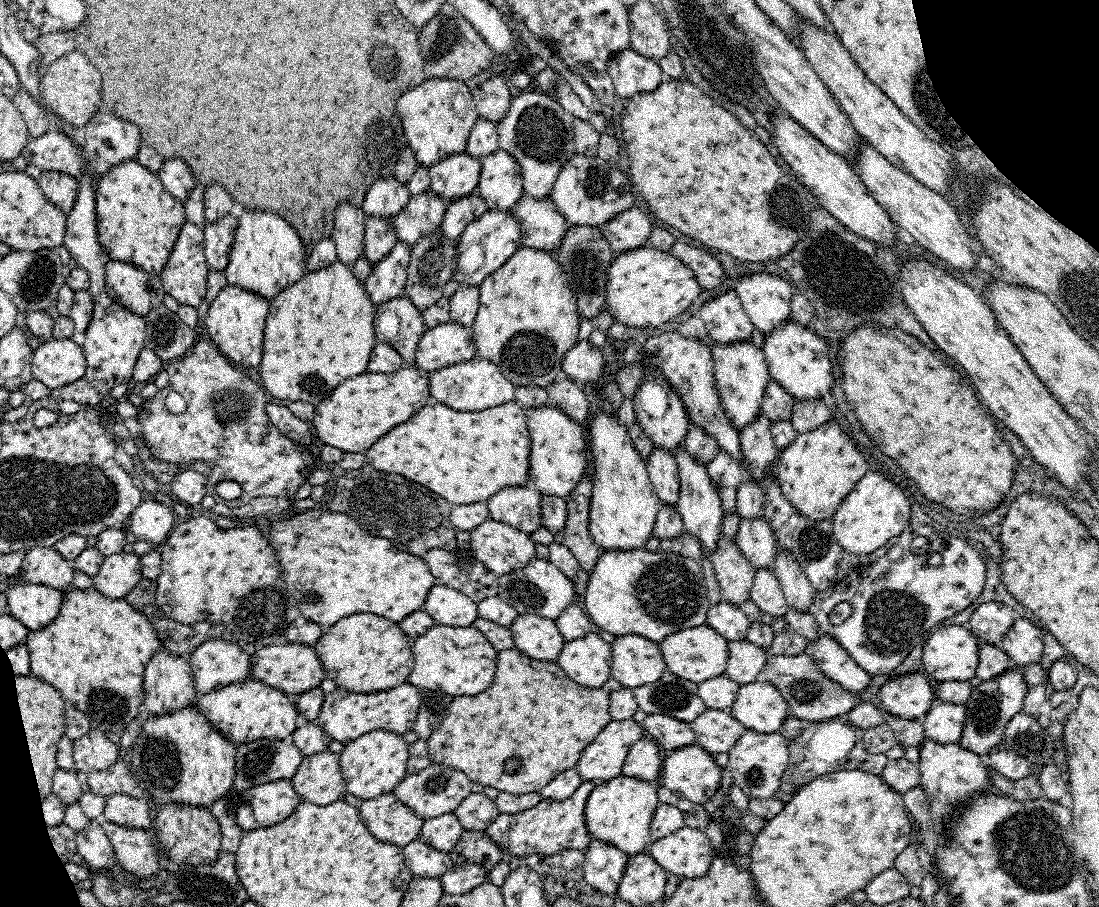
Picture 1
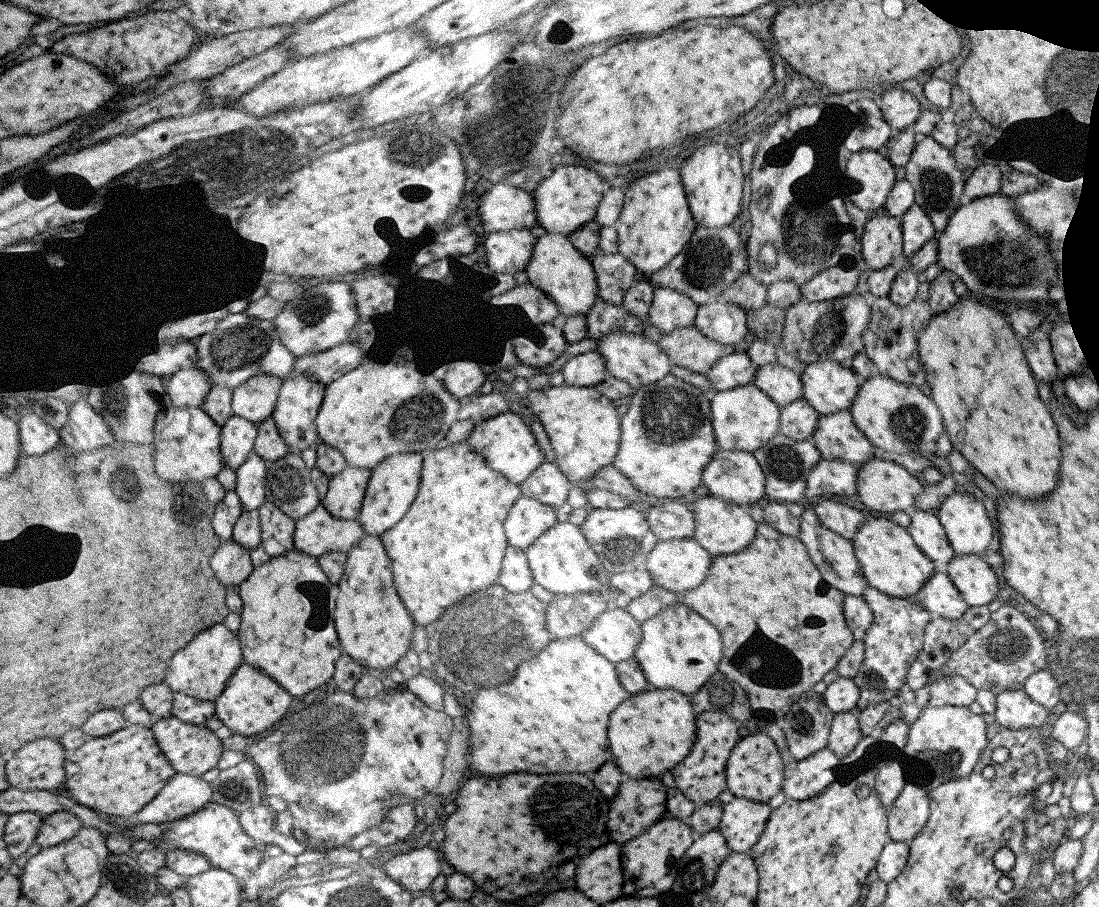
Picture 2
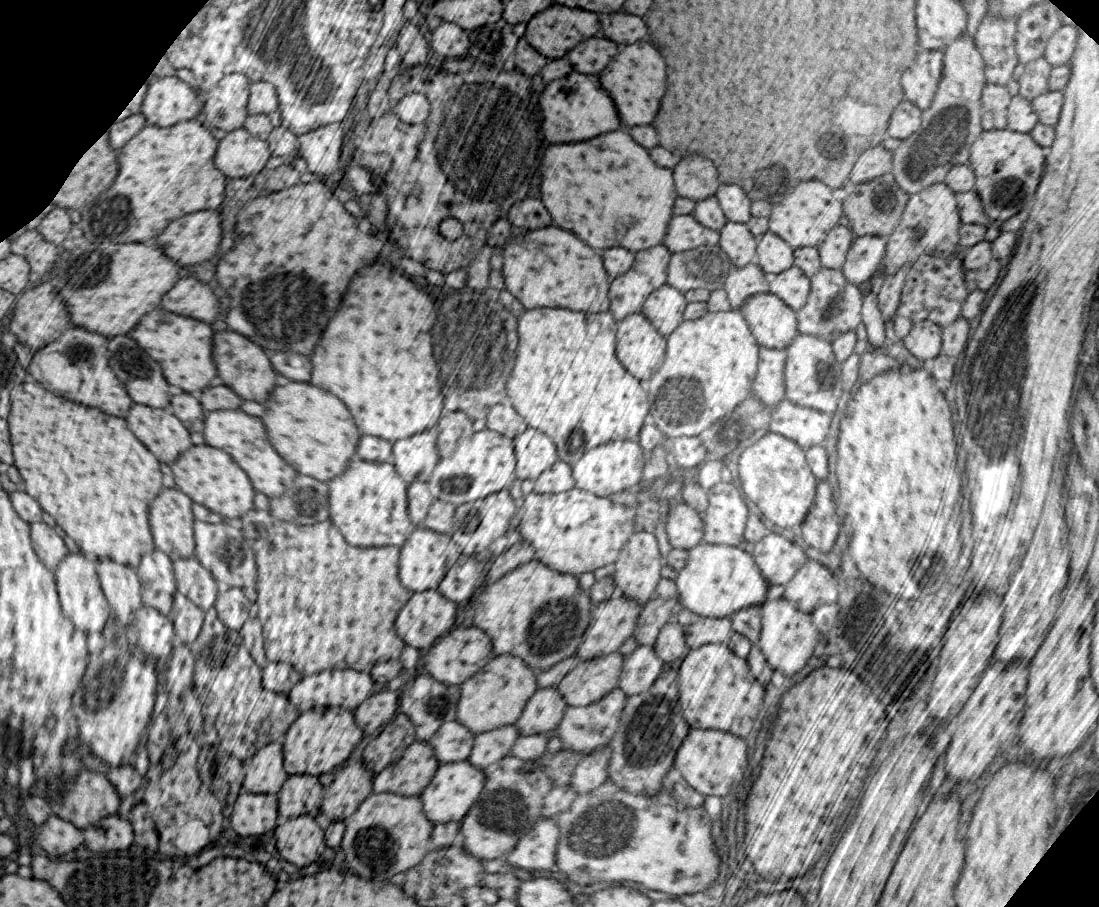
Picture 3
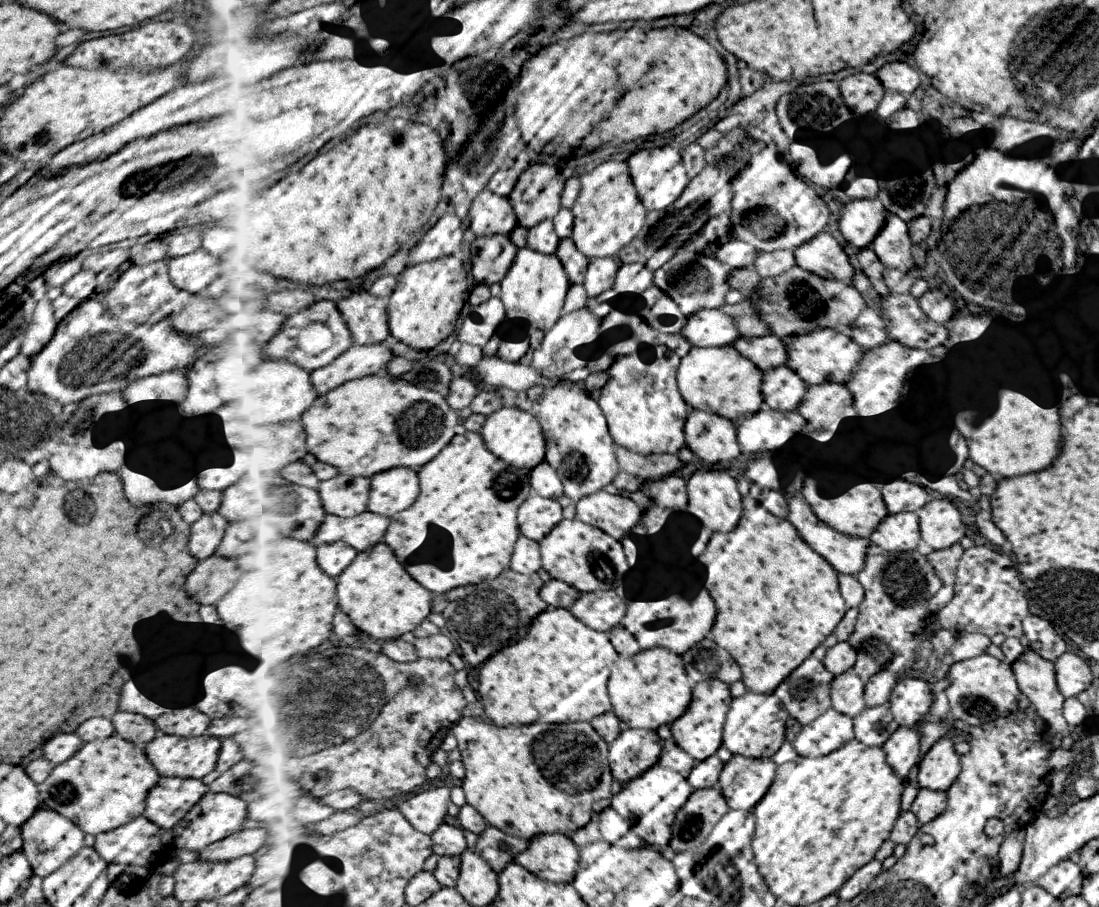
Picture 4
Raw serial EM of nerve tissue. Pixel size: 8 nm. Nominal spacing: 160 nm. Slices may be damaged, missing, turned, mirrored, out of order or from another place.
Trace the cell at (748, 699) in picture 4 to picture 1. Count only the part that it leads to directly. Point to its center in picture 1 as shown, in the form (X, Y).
(373, 764)

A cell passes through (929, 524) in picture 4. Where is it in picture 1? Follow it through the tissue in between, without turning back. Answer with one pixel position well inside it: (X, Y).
(641, 884)

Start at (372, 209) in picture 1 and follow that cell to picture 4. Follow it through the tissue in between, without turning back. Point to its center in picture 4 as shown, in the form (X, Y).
(208, 532)

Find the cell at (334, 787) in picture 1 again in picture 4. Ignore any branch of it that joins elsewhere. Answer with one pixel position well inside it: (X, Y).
(743, 782)

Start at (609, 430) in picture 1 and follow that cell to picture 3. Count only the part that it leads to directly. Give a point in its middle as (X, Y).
(572, 532)

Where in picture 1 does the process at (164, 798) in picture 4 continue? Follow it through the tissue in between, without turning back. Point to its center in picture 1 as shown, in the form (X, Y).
(141, 295)

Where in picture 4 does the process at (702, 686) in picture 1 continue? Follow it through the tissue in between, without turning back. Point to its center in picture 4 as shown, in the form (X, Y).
(781, 388)

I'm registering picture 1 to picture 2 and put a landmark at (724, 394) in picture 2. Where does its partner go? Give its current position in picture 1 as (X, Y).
(713, 630)

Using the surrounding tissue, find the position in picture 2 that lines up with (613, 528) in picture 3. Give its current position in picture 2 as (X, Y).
(568, 409)

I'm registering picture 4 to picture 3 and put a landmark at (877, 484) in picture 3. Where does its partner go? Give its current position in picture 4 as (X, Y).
(361, 228)

